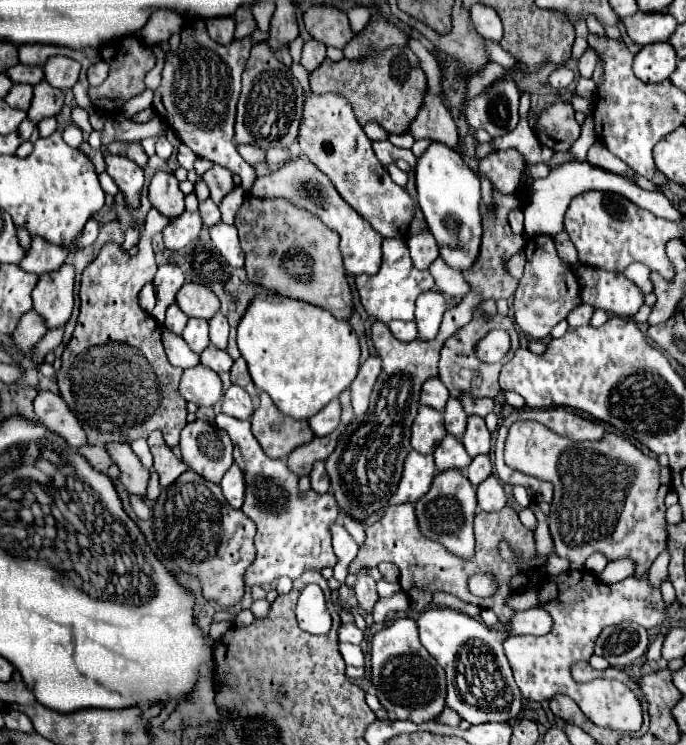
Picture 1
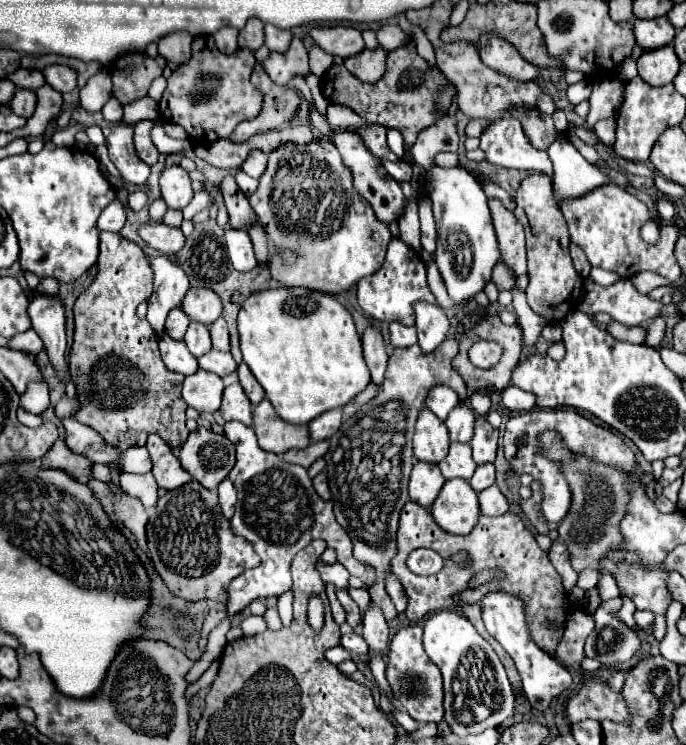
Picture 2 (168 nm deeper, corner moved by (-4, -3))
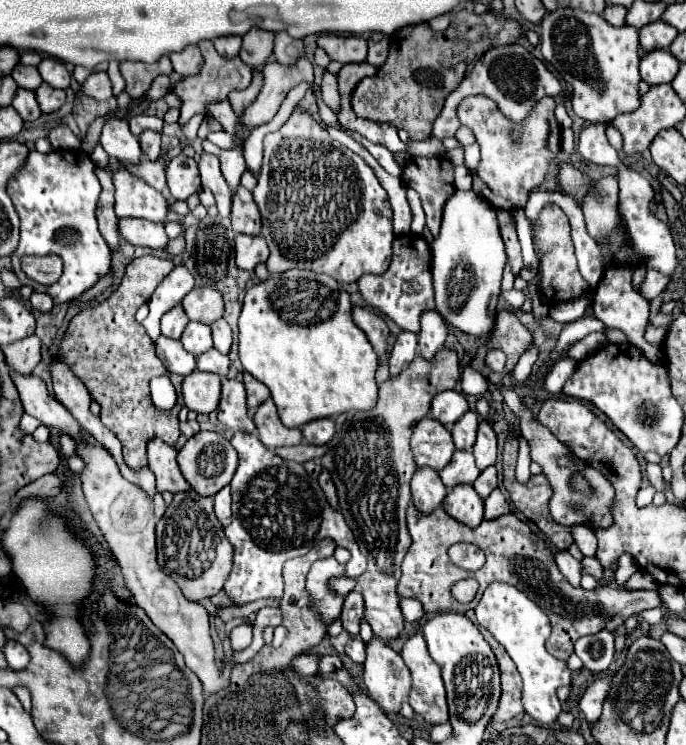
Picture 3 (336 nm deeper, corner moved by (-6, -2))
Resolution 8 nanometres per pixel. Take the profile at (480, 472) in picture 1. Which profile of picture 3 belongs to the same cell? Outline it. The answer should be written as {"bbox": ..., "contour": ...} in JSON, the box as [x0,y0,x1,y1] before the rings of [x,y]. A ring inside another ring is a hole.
{"bbox":[473,467,497,499],"contour":[[[487,467],[485,471],[481,471],[481,475],[473,483],[473,487],[483,499],[487,499],[491,495],[491,491],[497,487],[497,471],[495,471],[495,467]]]}

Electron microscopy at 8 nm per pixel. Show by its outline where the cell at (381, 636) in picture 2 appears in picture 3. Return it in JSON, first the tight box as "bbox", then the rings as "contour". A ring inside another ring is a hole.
{"bbox":[363,639,411,715],"contour":[[[381,639],[367,643],[363,681],[373,703],[387,715],[397,715],[411,693],[411,675],[401,655]]]}

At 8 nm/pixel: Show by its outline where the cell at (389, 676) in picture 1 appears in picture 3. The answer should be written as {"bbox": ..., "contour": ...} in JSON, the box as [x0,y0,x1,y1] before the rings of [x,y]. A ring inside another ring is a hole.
{"bbox":[401,633,447,725],"contour":[[[421,633],[407,639],[401,657],[413,677],[409,705],[431,725],[447,723],[447,699],[439,665],[427,653],[427,645]]]}

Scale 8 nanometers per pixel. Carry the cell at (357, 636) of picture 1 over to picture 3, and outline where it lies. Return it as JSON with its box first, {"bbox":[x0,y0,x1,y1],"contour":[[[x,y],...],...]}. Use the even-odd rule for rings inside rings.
{"bbox":[345,637,365,663],"contour":[[[359,637],[349,639],[345,645],[345,655],[355,663],[363,663],[365,661],[365,643]]]}

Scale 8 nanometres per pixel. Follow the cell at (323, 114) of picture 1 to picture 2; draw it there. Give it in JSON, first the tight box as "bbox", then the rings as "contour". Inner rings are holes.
{"bbox":[329,130,405,224],"contour":[[[339,130],[339,132],[331,132],[329,140],[331,140],[331,142],[335,144],[335,148],[339,150],[343,164],[345,164],[345,166],[351,170],[351,174],[353,174],[353,186],[355,186],[355,190],[359,192],[361,198],[365,198],[365,200],[371,204],[371,208],[373,208],[377,220],[381,220],[381,222],[385,222],[385,224],[397,222],[397,220],[403,216],[403,210],[405,210],[405,194],[403,194],[399,182],[395,182],[395,180],[385,172],[381,160],[379,160],[377,156],[373,156],[373,152],[363,144],[363,138],[357,136],[357,132],[351,132],[351,130],[349,130],[349,132],[347,132],[347,130]]]}

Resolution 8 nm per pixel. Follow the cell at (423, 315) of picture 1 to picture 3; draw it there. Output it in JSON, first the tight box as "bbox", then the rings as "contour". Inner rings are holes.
{"bbox":[419,311,447,361],"contour":[[[425,311],[421,315],[421,333],[419,333],[419,355],[427,361],[443,347],[447,337],[447,325],[437,311]]]}

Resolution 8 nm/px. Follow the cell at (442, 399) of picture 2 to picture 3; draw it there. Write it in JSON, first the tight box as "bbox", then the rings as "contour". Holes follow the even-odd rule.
{"bbox":[431,391,469,427],"contour":[[[443,391],[431,403],[431,417],[441,421],[445,427],[451,427],[469,411],[469,403],[459,391]]]}

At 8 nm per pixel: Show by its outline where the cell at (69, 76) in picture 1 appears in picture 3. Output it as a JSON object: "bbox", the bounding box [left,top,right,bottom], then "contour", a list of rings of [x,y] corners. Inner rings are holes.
{"bbox":[39,57,69,89],"contour":[[[43,57],[43,61],[39,63],[39,73],[43,77],[45,83],[49,83],[55,89],[67,89],[69,87],[69,71],[65,69],[65,63],[55,59],[55,57]]]}

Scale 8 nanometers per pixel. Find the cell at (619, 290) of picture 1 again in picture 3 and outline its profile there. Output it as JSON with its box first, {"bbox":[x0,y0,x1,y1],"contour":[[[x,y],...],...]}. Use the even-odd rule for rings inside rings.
{"bbox":[593,265,659,363],"contour":[[[609,265],[599,281],[599,287],[595,291],[595,305],[593,305],[593,313],[599,321],[603,321],[607,327],[611,329],[619,329],[625,333],[629,345],[637,347],[645,359],[649,359],[651,363],[659,363],[657,361],[657,353],[659,353],[659,347],[651,345],[645,341],[643,333],[647,329],[647,323],[649,323],[649,301],[637,293],[633,287],[631,287],[631,269],[629,267],[621,267],[621,265]]]}

